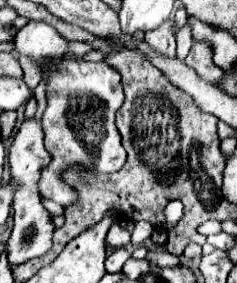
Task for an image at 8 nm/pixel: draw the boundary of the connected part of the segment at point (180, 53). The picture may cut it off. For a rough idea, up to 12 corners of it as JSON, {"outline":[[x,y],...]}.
{"outline":[[189,24],[179,28],[177,58],[183,61],[193,44]]}

